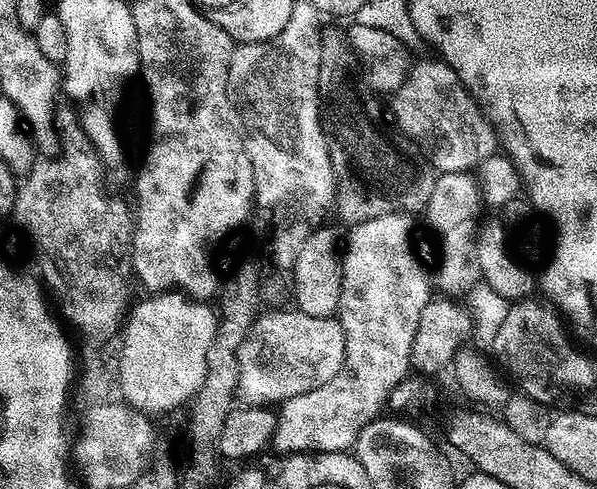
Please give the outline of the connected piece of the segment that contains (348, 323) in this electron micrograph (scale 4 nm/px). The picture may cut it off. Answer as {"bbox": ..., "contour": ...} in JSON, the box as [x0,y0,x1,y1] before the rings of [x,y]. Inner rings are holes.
{"bbox":[272,211,432,453],"contour":[[[401,211],[400,213],[388,213],[384,217],[372,217],[372,221],[360,221],[353,224],[349,228],[350,236],[345,236],[344,250],[341,252],[342,257],[342,292],[340,293],[340,301],[338,302],[338,310],[336,318],[344,329],[344,353],[346,354],[346,364],[342,366],[342,371],[336,377],[332,377],[332,381],[328,381],[324,385],[320,385],[316,389],[312,389],[303,395],[292,397],[281,404],[280,410],[277,412],[278,424],[274,430],[272,440],[273,446],[279,447],[285,453],[317,453],[319,451],[344,451],[349,452],[354,446],[354,442],[360,437],[360,431],[372,420],[379,418],[383,414],[382,406],[387,406],[390,394],[398,387],[398,384],[407,378],[406,374],[411,374],[412,368],[410,358],[412,357],[412,343],[415,340],[416,329],[419,328],[420,313],[424,307],[428,305],[432,298],[432,275],[426,272],[424,264],[418,260],[418,255],[414,252],[414,243],[410,240],[410,234],[414,231],[413,214]]]}

